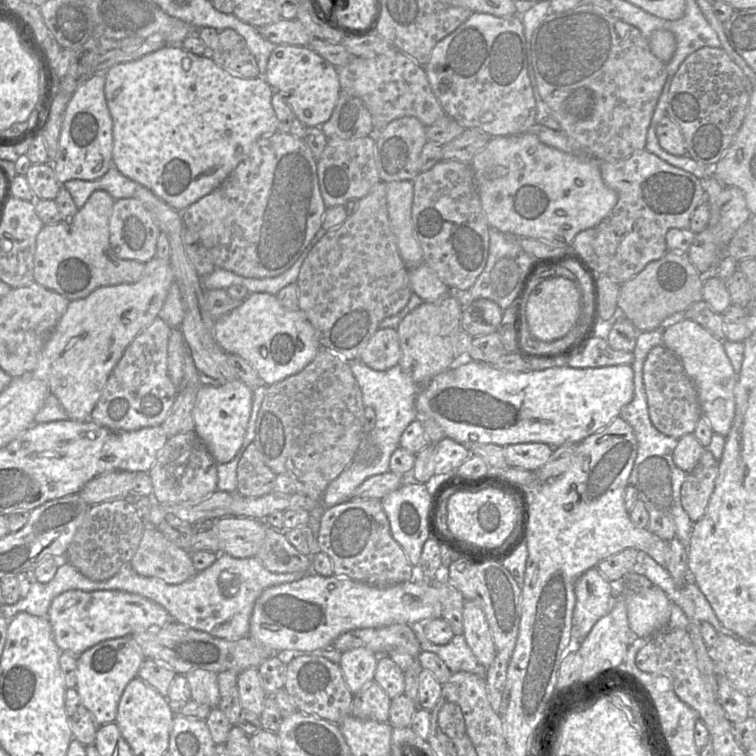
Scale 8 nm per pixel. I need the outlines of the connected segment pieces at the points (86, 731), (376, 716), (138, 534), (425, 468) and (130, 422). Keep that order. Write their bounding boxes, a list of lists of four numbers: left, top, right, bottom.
[[65,688,100,746],[352,681,391,723],[66,499,145,581],[404,439,472,484],[89,318,178,431]]

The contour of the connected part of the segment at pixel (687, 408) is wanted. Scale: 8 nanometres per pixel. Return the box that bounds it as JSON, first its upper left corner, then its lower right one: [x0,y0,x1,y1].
[642,345,702,439]

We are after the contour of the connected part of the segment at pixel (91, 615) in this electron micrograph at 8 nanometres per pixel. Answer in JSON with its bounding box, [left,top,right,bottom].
[47,590,174,654]

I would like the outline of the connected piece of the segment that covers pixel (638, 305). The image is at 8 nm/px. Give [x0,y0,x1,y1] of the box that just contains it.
[617,251,704,332]

